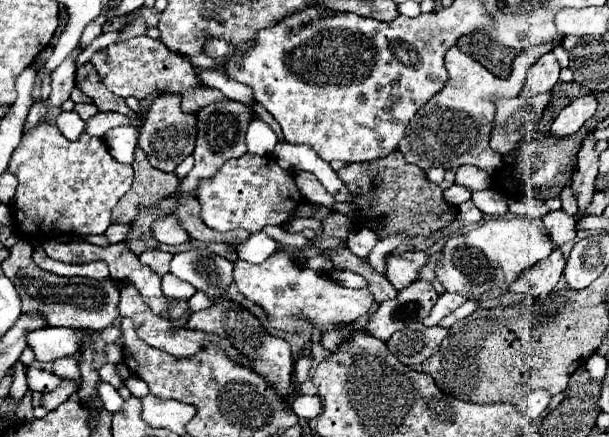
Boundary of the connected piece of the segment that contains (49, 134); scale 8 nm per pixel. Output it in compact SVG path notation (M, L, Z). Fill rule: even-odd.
M47 120L23 134L7 170L19 180L13 198L17 228L25 238L37 236L37 240L55 238L55 230L105 234L111 226L111 210L133 182L133 168L117 162L101 138L81 134L79 140L71 142Z

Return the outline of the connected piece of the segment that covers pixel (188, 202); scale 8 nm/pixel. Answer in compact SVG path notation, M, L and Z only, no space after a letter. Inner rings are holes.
M179 196L179 204L175 206L175 212L171 212L179 220L179 224L185 228L185 232L199 242L239 242L243 244L249 234L245 230L231 230L231 232L217 232L207 228L199 220L199 202L195 196Z

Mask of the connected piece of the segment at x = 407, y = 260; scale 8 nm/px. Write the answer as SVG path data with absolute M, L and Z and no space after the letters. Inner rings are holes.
M407 252L403 256L387 256L387 278L393 288L403 290L407 284L419 280L419 270L427 264L427 252Z

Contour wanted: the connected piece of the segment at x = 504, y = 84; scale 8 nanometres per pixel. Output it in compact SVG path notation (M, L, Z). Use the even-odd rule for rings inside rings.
M535 44L525 48L515 58L515 68L509 78L497 78L479 62L463 54L457 46L453 46L445 56L445 68L449 72L449 80L441 92L437 92L409 122L403 140L399 142L399 150L405 160L427 170L427 168L443 168L455 170L463 164L473 164L485 172L495 172L503 166L501 154L489 148L489 134L495 126L495 104L491 102L493 94L513 98L521 92L527 72L531 64L541 56L555 48L555 44Z

